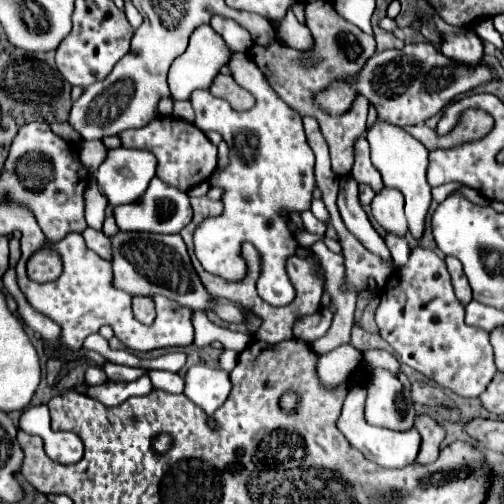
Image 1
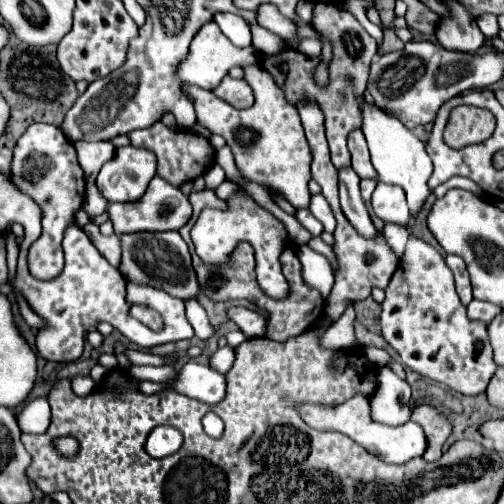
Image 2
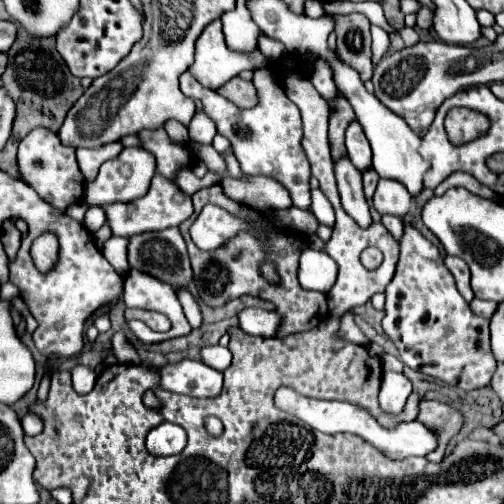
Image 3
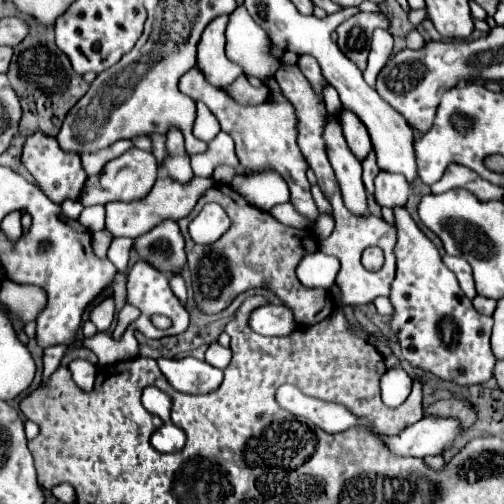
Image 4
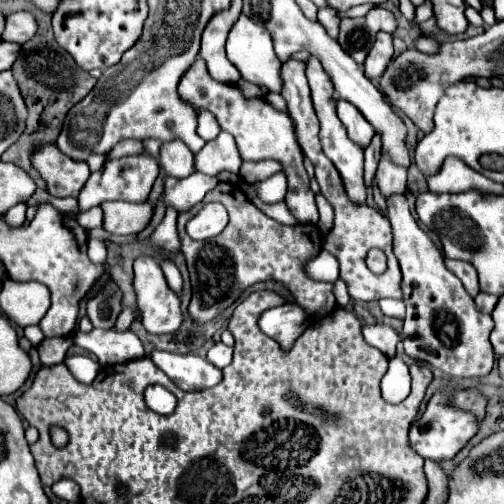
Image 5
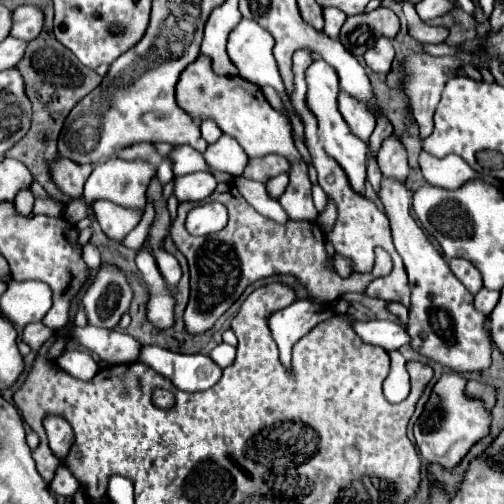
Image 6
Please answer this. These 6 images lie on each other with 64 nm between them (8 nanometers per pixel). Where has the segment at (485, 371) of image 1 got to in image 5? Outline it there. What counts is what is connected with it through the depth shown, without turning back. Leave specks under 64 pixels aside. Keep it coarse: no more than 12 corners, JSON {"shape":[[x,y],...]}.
{"shape":[[388,196],[404,352],[454,378],[494,366],[492,316]]}

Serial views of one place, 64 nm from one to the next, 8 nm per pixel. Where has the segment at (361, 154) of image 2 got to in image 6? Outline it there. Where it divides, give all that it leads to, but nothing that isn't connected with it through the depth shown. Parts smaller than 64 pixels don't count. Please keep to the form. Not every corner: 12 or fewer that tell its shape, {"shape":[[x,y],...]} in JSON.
{"shape":[[340,92],[338,108],[352,132],[366,142],[376,118],[360,100]]}

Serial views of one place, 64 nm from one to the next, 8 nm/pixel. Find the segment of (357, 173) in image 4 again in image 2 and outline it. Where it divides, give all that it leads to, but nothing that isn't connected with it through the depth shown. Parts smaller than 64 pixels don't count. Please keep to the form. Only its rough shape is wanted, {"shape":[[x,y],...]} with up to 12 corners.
{"shape":[[340,168],[340,206],[352,226],[366,238],[376,236],[360,178]]}

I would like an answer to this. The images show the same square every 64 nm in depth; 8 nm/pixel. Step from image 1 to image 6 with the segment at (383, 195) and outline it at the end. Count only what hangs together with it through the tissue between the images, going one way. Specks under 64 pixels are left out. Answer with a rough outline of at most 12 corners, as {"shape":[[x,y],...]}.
{"shape":[[396,134],[382,140],[378,166],[384,176],[406,180],[408,154]]}

